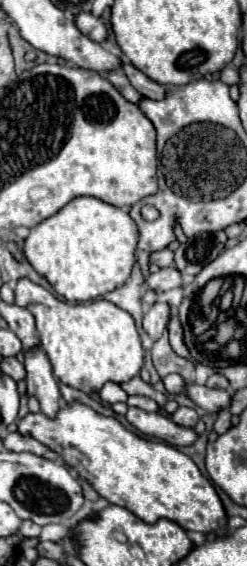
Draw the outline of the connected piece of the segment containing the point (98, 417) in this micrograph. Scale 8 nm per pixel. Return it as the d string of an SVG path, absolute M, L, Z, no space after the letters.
M78 402L64 406L54 420L46 418L42 412L28 414L18 422L18 432L24 436L30 434L38 442L58 452L60 458L66 462L66 466L76 468L78 474L84 480L88 480L102 498L106 498L110 504L120 504L122 508L128 508L146 524L154 524L156 520L166 518L180 524L184 530L202 532L206 536L228 534L228 516L214 486L200 474L198 466L192 460L188 460L184 452L180 452L178 448L166 442L140 438L134 432L126 430L116 418L106 418L102 414L96 414L92 408Z

